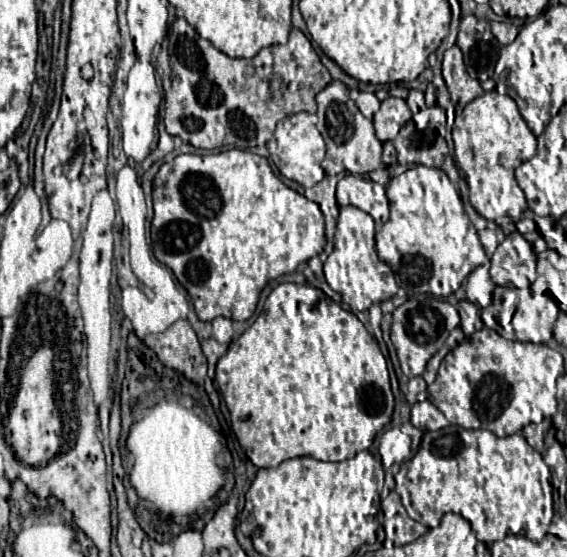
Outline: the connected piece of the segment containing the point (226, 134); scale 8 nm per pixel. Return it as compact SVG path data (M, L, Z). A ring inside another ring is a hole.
M178 17L170 25L168 53L172 87L164 95L164 125L170 135L198 149L238 145L240 149L268 157L266 143L276 123L292 113L316 113L314 97L332 81L328 69L320 63L312 43L300 29L290 31L286 45L264 48L254 59L230 59L210 41L202 39L186 19ZM258 85L262 85L262 95L258 93Z

